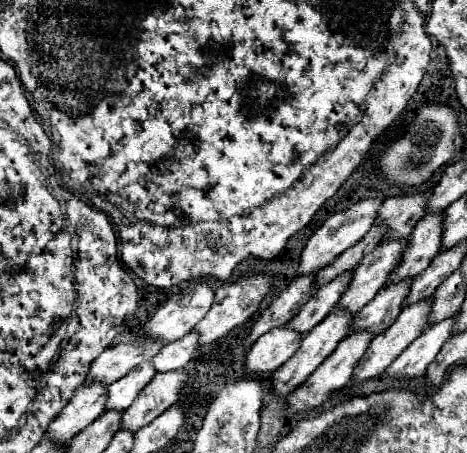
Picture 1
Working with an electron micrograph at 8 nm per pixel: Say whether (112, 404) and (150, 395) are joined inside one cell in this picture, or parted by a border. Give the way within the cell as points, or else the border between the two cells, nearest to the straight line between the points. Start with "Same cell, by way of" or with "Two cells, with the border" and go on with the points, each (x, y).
Two cells, with the border (123, 412), (135, 401), (139, 392), (149, 384), (156, 373)

